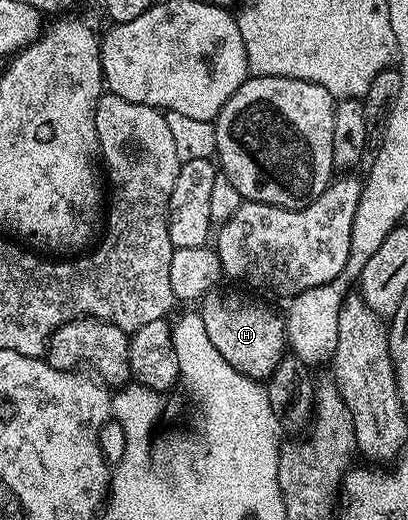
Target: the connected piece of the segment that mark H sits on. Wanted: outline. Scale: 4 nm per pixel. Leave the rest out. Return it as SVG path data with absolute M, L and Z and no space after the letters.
M216 290L206 291L198 307L207 337L234 369L251 379L266 381L286 353L285 318L258 299L247 299L236 291Z

